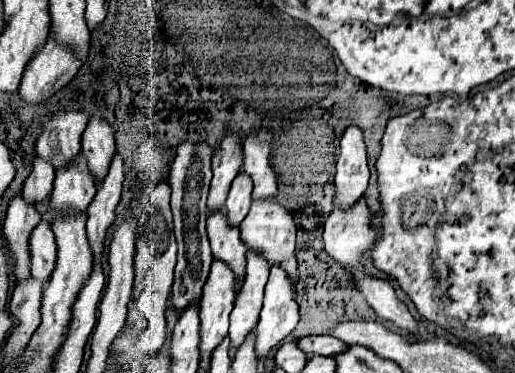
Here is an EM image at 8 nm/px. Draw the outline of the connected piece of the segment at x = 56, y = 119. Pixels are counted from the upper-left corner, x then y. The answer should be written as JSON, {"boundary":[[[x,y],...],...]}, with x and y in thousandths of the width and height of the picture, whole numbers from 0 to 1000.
{"boundary":[[[122,292],[99,308],[83,330],[83,351],[72,367],[72,416],[95,426],[103,448],[118,448],[157,405],[157,357],[169,340],[169,303],[146,292]]]}

